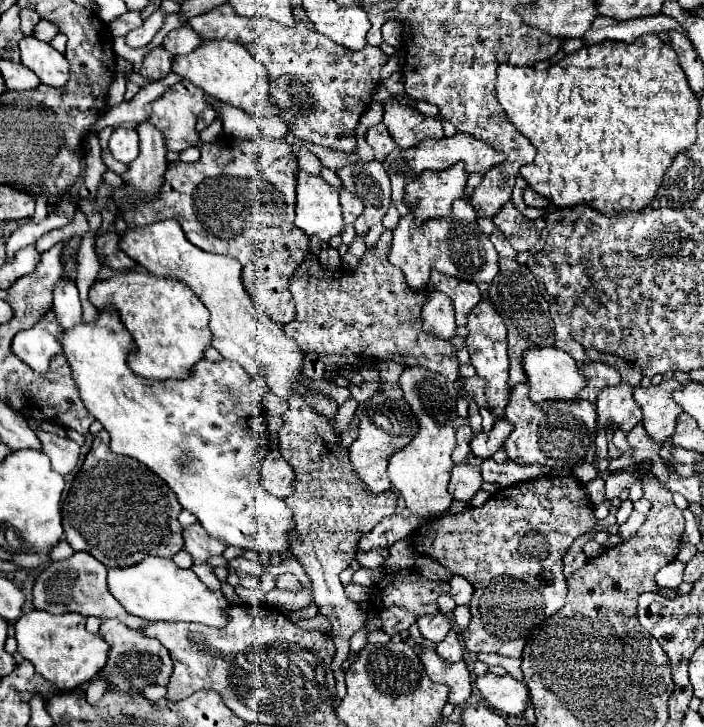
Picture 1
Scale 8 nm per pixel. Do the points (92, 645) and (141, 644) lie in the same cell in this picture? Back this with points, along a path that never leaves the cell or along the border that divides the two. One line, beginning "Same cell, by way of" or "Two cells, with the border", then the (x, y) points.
Two cells, with the border (99, 635), (109, 646), (106, 665), (100, 670), (100, 673)

